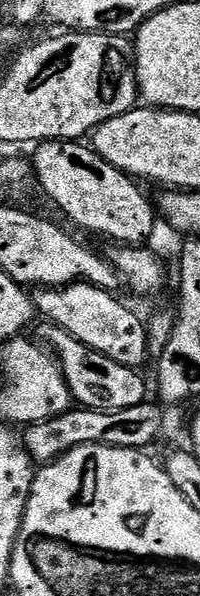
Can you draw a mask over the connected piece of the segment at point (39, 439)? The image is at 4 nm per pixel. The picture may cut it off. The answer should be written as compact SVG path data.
M144 401L141 405L131 406L119 412L91 411L75 407L47 422L30 424L24 430L26 433L23 433L23 444L27 454L39 465L46 465L82 444L102 442L111 447L142 450L148 448L163 429L164 408L160 404L157 405L151 404L151 401Z

